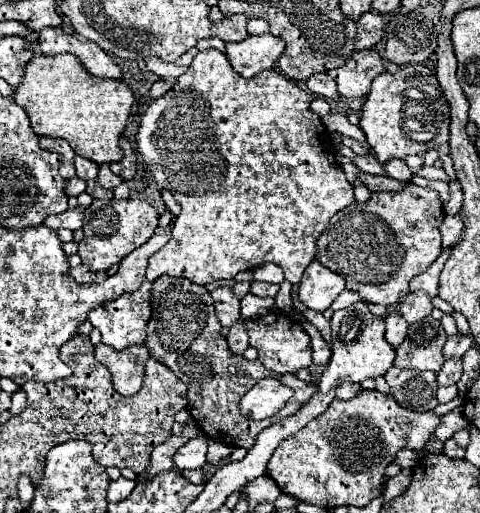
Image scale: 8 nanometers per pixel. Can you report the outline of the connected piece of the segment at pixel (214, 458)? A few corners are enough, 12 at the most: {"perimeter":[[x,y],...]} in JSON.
{"perimeter":[[209,439],[207,463],[217,465],[231,447]]}

